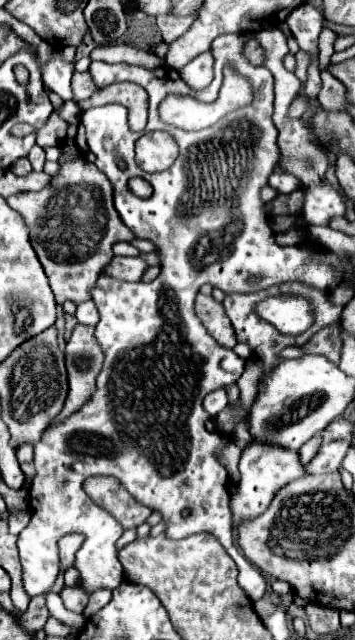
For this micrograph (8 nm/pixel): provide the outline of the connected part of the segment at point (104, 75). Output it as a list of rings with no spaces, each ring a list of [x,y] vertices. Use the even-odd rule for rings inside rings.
[[[224,34],[218,36],[212,42],[212,56],[214,56],[214,78],[210,86],[204,90],[190,88],[176,70],[168,66],[158,68],[142,68],[132,64],[106,64],[106,62],[90,62],[90,76],[96,84],[96,88],[106,88],[114,82],[130,80],[140,84],[150,98],[150,120],[146,124],[144,132],[150,130],[166,130],[174,136],[174,140],[180,146],[180,154],[176,162],[160,174],[148,174],[138,168],[134,162],[134,142],[140,138],[138,132],[132,132],[128,128],[128,114],[126,108],[120,104],[104,104],[96,108],[88,108],[78,124],[78,136],[76,144],[86,160],[96,164],[100,172],[104,172],[114,188],[114,206],[122,218],[122,222],[138,234],[138,238],[150,240],[156,246],[158,260],[160,260],[160,274],[156,280],[148,284],[132,284],[132,282],[120,282],[112,280],[108,276],[100,276],[98,288],[92,292],[92,300],[100,312],[100,322],[96,324],[95,336],[98,344],[104,352],[104,366],[96,378],[96,390],[92,398],[74,412],[68,420],[62,420],[62,424],[54,424],[44,430],[44,436],[36,444],[34,452],[34,468],[36,476],[30,488],[30,506],[32,506],[32,518],[28,526],[18,536],[18,550],[22,560],[22,578],[24,578],[24,590],[30,598],[40,596],[48,592],[58,576],[60,570],[60,556],[58,556],[58,540],[64,534],[84,534],[86,540],[75,556],[74,568],[80,570],[80,582],[86,588],[86,592],[94,592],[98,588],[116,588],[124,577],[123,568],[118,560],[118,551],[114,548],[116,540],[122,536],[124,528],[98,504],[90,500],[90,496],[82,490],[82,482],[88,476],[106,474],[118,478],[130,494],[144,506],[148,506],[152,512],[162,514],[164,522],[164,534],[172,540],[182,540],[192,534],[214,534],[218,542],[224,546],[224,550],[230,554],[230,558],[236,562],[238,568],[238,584],[246,592],[246,596],[256,602],[266,592],[266,580],[260,574],[260,570],[250,564],[240,550],[234,546],[234,534],[232,534],[232,518],[230,518],[230,494],[226,488],[228,472],[226,468],[216,460],[214,452],[226,444],[228,436],[220,434],[212,416],[202,408],[202,400],[208,392],[226,388],[228,384],[234,384],[242,372],[244,372],[244,358],[240,358],[234,350],[220,346],[200,324],[200,320],[194,314],[194,298],[202,284],[234,284],[234,292],[254,292],[254,288],[266,290],[276,284],[284,284],[286,280],[308,284],[310,288],[322,288],[324,292],[330,292],[338,286],[338,276],[330,266],[318,260],[312,252],[308,252],[302,246],[278,246],[274,242],[272,228],[268,224],[268,214],[264,212],[264,202],[260,198],[262,186],[268,184],[270,174],[276,170],[276,164],[280,162],[280,148],[276,148],[276,126],[272,122],[272,108],[274,108],[274,78],[268,68],[264,66],[252,66],[242,56],[244,44],[250,40],[250,34]],[[224,66],[236,68],[238,74],[248,78],[254,90],[252,104],[238,108],[236,112],[224,116],[224,120],[216,122],[210,128],[198,130],[198,132],[186,132],[168,124],[162,124],[158,118],[158,104],[162,102],[162,94],[190,94],[202,102],[210,102],[218,96],[220,84],[222,84],[222,70]],[[124,160],[126,170],[120,170],[116,162]],[[132,176],[140,176],[150,182],[152,196],[150,198],[138,198],[128,190],[128,180]],[[250,276],[260,276],[256,284],[248,284]],[[190,508],[190,516],[184,518],[182,510]]]

